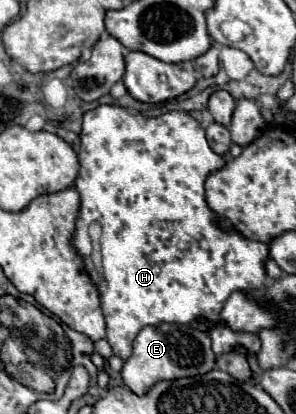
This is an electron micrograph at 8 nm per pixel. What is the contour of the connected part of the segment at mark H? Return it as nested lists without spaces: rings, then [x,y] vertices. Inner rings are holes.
[[[100,105],[84,115],[80,139],[80,173],[76,179],[80,211],[76,217],[76,231],[70,237],[70,245],[74,247],[76,255],[82,257],[82,269],[86,269],[100,293],[102,311],[108,319],[106,341],[110,343],[114,355],[126,361],[132,355],[134,337],[146,325],[184,325],[198,317],[204,317],[210,323],[218,323],[220,309],[234,291],[258,295],[266,289],[268,275],[264,265],[270,257],[268,245],[248,241],[238,233],[210,229],[216,225],[216,215],[204,201],[204,181],[208,173],[224,165],[224,157],[208,147],[204,129],[196,119],[184,111],[146,117],[118,105]],[[94,221],[102,225],[98,239],[98,261],[94,261],[94,243],[88,235],[88,225]]]

